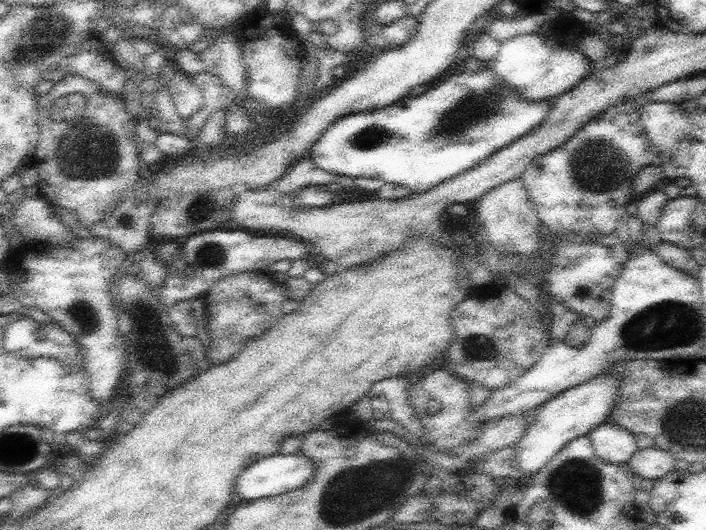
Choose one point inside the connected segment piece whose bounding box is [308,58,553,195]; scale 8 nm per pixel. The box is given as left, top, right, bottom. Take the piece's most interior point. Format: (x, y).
(420, 142)

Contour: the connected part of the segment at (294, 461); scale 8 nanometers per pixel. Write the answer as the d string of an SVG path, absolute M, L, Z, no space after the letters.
M276 453L272 456L260 459L258 462L252 464L250 468L246 468L245 472L238 478L236 484L232 489L232 500L236 504L253 501L256 499L264 499L268 496L276 496L290 492L294 488L304 486L306 482L312 480L316 475L316 463L310 456L304 453L296 453L285 455L284 453Z

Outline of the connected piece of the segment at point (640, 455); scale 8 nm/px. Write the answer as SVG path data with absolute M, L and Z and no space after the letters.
M652 446L646 450L638 449L629 462L635 476L656 480L666 476L670 470L674 470L676 456Z

